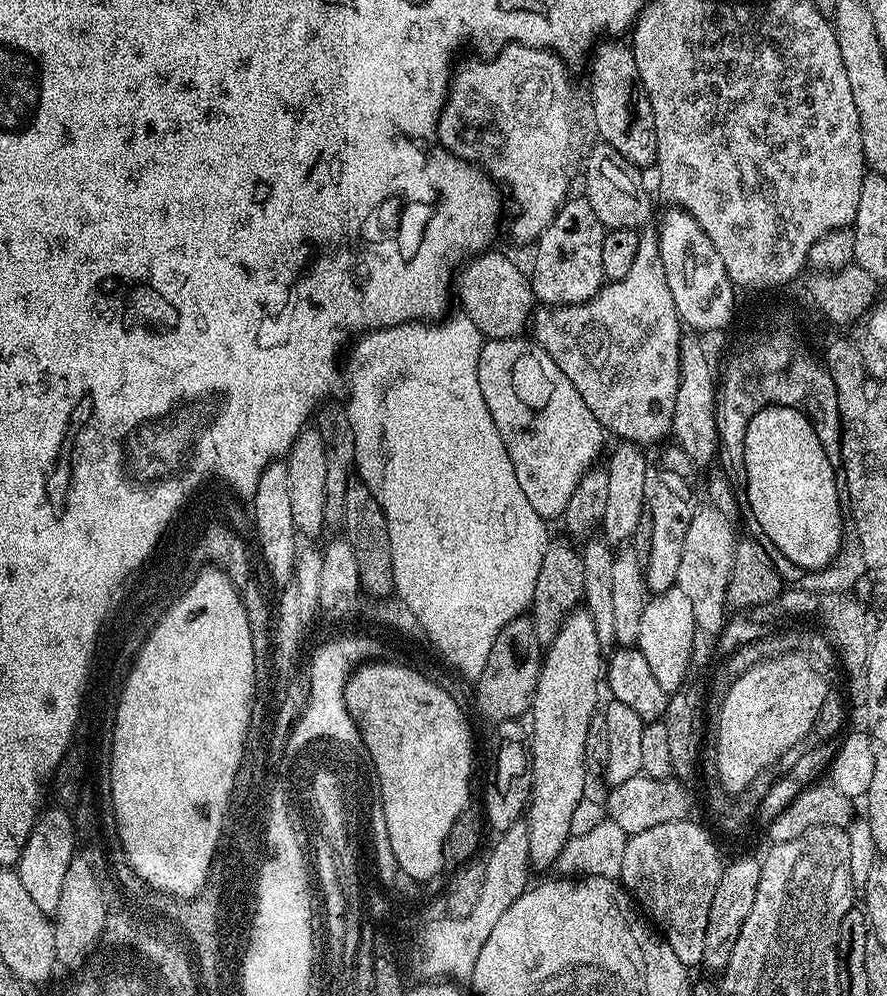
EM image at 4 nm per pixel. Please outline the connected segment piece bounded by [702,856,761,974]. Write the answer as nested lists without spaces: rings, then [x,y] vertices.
[[[744,856],[741,860],[732,860],[720,869],[720,881],[714,890],[714,898],[710,898],[710,918],[706,918],[706,942],[702,949],[702,965],[705,969],[723,973],[730,962],[730,954],[734,950],[734,942],[738,942],[738,934],[742,934],[742,922],[750,914],[754,906],[754,898],[758,894],[761,861],[751,860]]]

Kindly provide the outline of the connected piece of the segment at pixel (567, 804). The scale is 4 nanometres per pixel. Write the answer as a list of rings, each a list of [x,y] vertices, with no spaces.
[[[573,610],[562,622],[558,634],[546,646],[542,656],[538,686],[530,709],[530,771],[532,773],[532,795],[526,809],[526,823],[530,834],[528,862],[533,869],[549,868],[555,865],[562,846],[566,846],[570,830],[570,817],[578,802],[585,799],[584,783],[590,769],[586,758],[587,728],[593,715],[598,712],[596,691],[602,688],[602,649],[594,630],[594,618],[586,610]]]

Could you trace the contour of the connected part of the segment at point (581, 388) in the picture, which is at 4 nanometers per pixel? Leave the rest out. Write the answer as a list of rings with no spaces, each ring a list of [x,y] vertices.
[[[648,231],[640,232],[638,255],[634,258],[634,266],[630,266],[626,278],[605,283],[600,292],[594,294],[594,298],[590,298],[581,304],[537,307],[530,320],[530,332],[533,332],[531,335],[534,337],[535,343],[539,344],[542,350],[546,350],[546,354],[550,354],[550,358],[554,358],[558,370],[562,370],[562,374],[566,374],[566,378],[570,378],[570,382],[574,382],[574,390],[578,390],[578,394],[582,394],[582,402],[586,402],[590,414],[594,414],[594,418],[598,418],[598,422],[604,428],[605,433],[612,435],[613,432],[614,435],[620,436],[616,438],[629,444],[639,444],[641,446],[652,444],[651,446],[656,446],[669,439],[672,423],[674,422],[674,398],[678,398],[678,382],[680,381],[682,325],[678,310],[674,306],[674,298],[670,295],[670,286],[666,286],[666,270],[662,270],[662,254],[658,250],[656,232]]]

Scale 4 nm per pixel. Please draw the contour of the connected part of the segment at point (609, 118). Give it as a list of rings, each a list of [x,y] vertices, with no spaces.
[[[616,38],[605,39],[595,45],[591,53],[592,73],[588,76],[588,96],[592,99],[592,120],[596,123],[596,132],[601,141],[614,150],[622,158],[626,158],[637,168],[644,170],[656,163],[656,151],[658,150],[658,134],[654,130],[654,106],[650,106],[650,98],[640,81],[638,66],[634,62],[634,54],[627,43],[619,44],[621,41]]]

